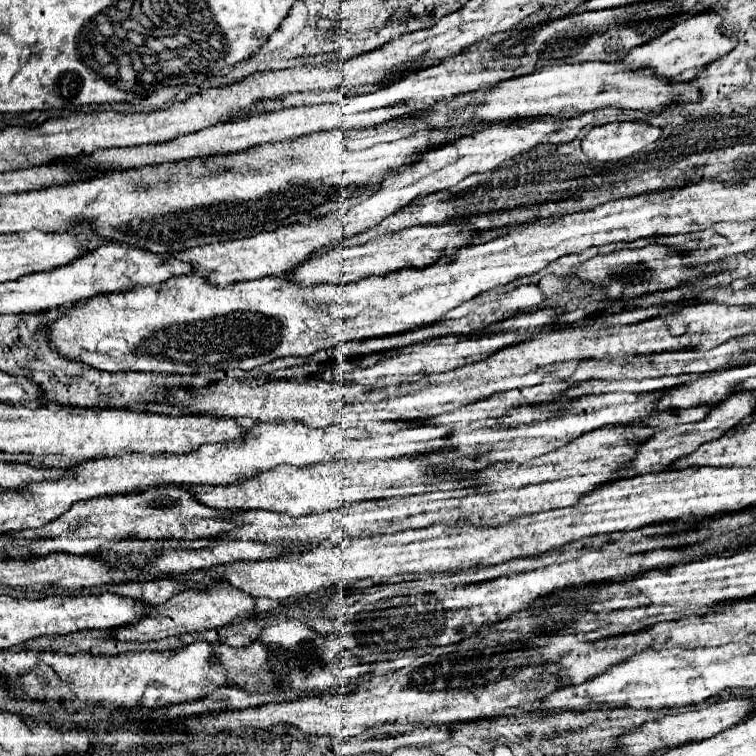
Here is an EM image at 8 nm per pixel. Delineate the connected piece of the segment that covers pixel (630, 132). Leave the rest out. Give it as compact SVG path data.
M644 121L613 122L602 124L601 127L593 126L593 122L591 124L592 126L589 125L581 129L573 141L559 144L560 155L571 155L571 153L575 153L575 149L579 149L579 153L591 157L595 161L601 161L601 163L619 161L623 157L631 157L637 151L642 151L645 147L657 141L663 133L661 127L647 124Z

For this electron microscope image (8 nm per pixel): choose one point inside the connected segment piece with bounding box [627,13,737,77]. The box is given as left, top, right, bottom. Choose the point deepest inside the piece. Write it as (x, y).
(696, 41)

